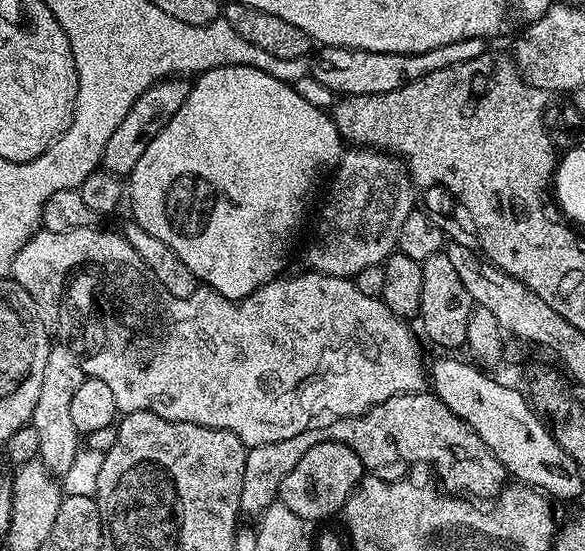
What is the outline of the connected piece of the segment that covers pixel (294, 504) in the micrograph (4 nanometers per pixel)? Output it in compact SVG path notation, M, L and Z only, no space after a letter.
M325 442L316 444L316 448L308 448L304 456L296 463L296 468L284 476L278 486L278 496L288 508L288 512L296 512L303 523L318 522L321 518L330 518L346 505L350 493L358 487L364 477L364 467L360 456L348 448L348 444Z

